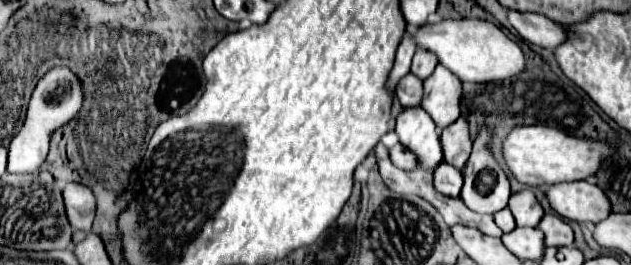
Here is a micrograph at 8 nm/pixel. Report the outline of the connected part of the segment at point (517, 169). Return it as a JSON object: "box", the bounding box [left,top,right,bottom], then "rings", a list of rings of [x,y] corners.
{"box":[502,126,602,186],"rings":[[[516,126],[502,142],[502,158],[514,178],[528,186],[552,186],[554,182],[584,180],[594,174],[594,166],[602,162],[602,146],[598,142],[582,142],[570,138],[550,126]]]}

